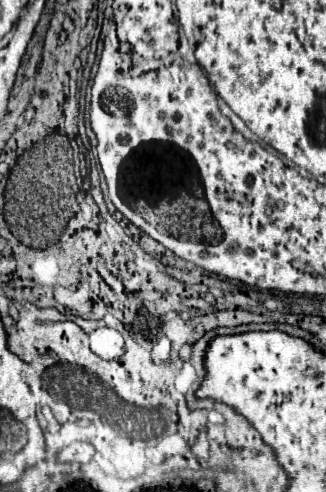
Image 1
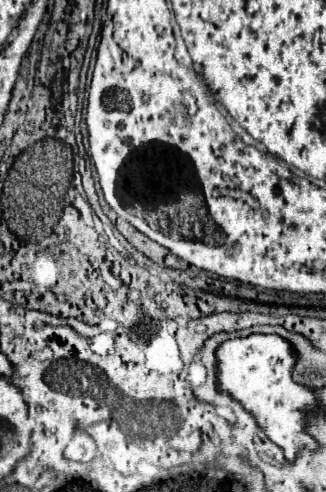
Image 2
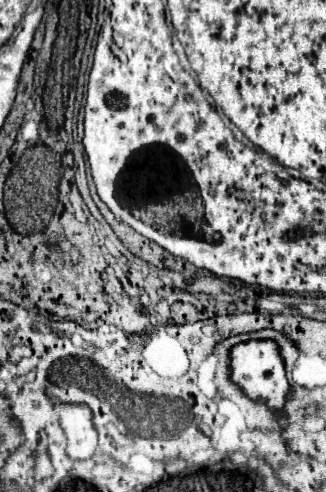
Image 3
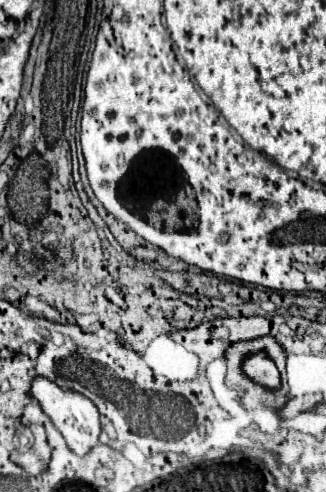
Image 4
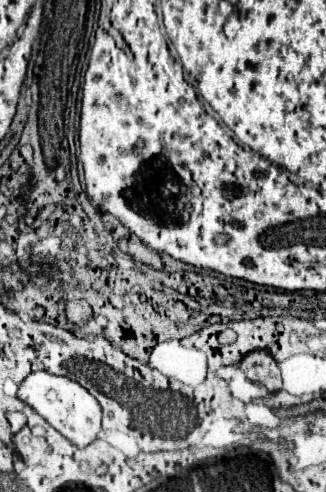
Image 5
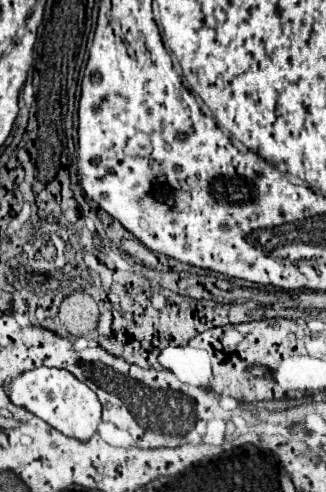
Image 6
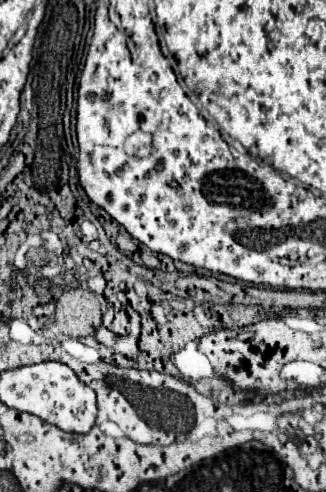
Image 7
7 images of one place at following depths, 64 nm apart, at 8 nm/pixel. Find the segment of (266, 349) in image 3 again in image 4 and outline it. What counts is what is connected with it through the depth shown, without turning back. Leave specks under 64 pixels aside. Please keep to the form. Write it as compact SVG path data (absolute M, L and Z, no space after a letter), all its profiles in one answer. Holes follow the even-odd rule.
M254 352L254 354L248 354L244 360L242 360L242 370L244 374L258 386L264 386L266 390L278 390L280 388L280 372L274 364L274 360L264 352Z

